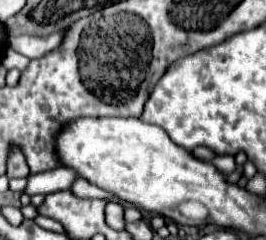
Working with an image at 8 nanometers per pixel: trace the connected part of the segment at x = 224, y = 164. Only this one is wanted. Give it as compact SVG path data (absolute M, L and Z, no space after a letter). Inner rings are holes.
M218 155L211 163L222 173L228 175L235 171L237 165L235 163L234 156L232 155Z

